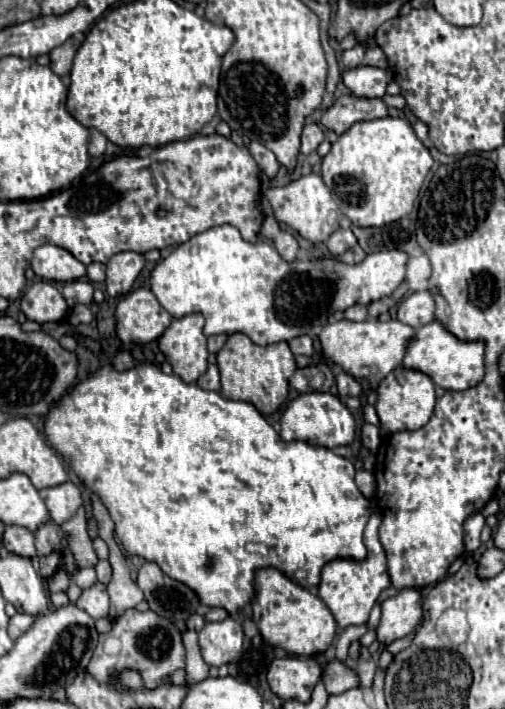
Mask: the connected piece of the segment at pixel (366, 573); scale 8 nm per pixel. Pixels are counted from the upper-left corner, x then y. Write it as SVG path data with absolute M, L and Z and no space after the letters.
M375 512L371 514L363 542L367 546L367 558L365 560L351 560L351 558L337 558L331 560L329 564L323 566L321 570L321 582L319 582L319 598L327 604L327 608L333 612L337 624L341 628L347 628L351 624L365 624L369 620L371 608L377 602L379 594L391 586L389 574L387 574L387 560L385 560L385 550L379 542L377 530L381 524L381 514Z

